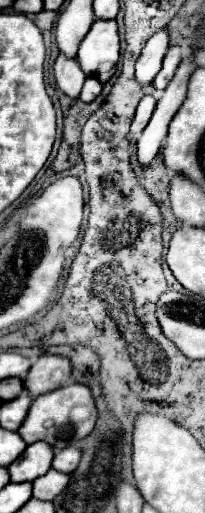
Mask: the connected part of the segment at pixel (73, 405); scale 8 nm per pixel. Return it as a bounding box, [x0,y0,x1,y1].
[18,382,98,450]

